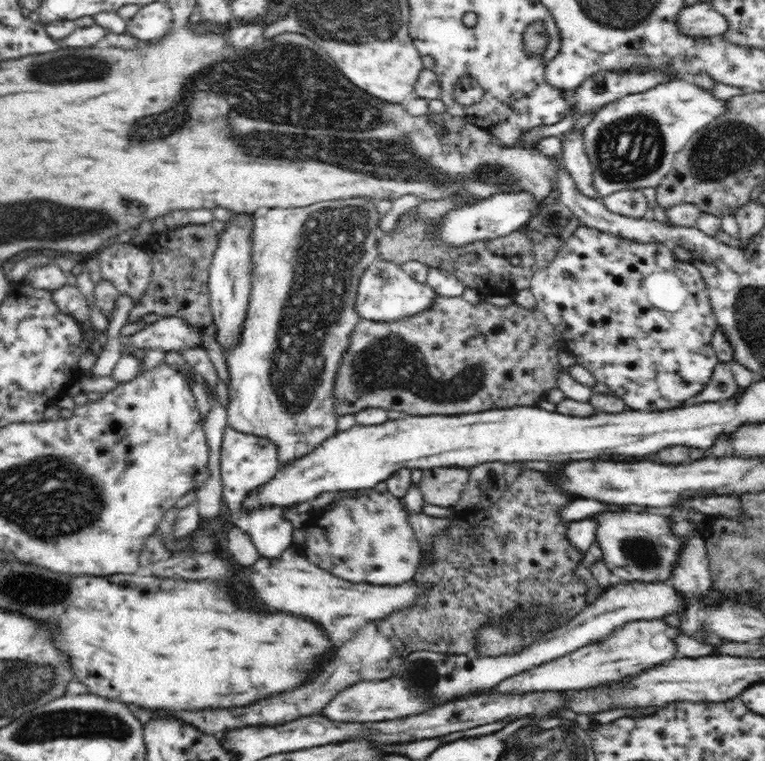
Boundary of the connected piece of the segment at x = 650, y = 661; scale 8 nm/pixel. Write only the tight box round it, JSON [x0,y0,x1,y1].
[480,619,681,694]

